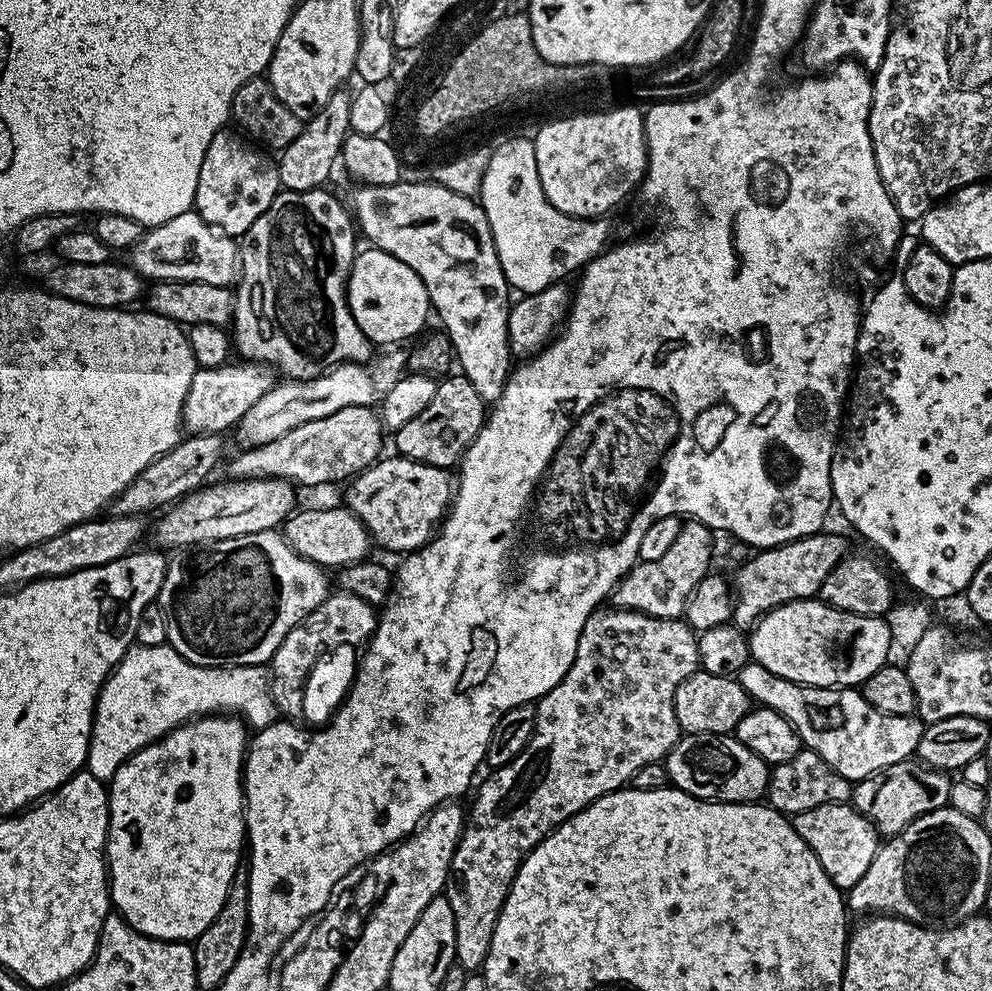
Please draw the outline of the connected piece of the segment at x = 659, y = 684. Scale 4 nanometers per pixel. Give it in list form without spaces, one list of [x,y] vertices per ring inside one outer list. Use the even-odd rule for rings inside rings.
[[[604,606],[592,613],[592,617],[582,626],[582,634],[578,638],[578,650],[570,670],[558,682],[558,686],[551,688],[547,694],[535,701],[536,725],[532,731],[530,742],[506,766],[495,769],[492,777],[481,786],[475,789],[476,797],[472,800],[472,812],[470,808],[470,822],[465,823],[464,833],[460,835],[458,846],[454,850],[452,859],[452,871],[448,874],[446,895],[450,906],[454,910],[456,925],[456,958],[455,963],[461,964],[468,974],[476,974],[484,967],[484,959],[490,950],[490,942],[494,934],[494,926],[498,922],[498,914],[508,897],[510,886],[514,882],[516,872],[520,869],[520,862],[527,853],[536,849],[541,842],[552,833],[562,822],[566,822],[574,814],[578,814],[586,806],[590,806],[598,798],[602,798],[611,792],[621,791],[642,770],[642,766],[661,763],[667,757],[668,751],[680,741],[682,735],[680,723],[674,710],[674,694],[676,688],[686,682],[700,668],[700,642],[697,633],[683,619],[671,620],[670,618],[654,618],[641,612],[627,612],[625,608],[615,606]]]

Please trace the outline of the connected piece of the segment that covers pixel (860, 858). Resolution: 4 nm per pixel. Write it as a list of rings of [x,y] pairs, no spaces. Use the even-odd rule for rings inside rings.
[[[851,803],[818,806],[814,810],[806,810],[791,817],[791,821],[802,842],[806,842],[810,850],[814,850],[830,882],[834,882],[834,886],[841,890],[853,888],[858,878],[866,874],[866,869],[869,868],[870,862],[874,862],[874,854],[882,843],[882,837],[876,827],[861,812],[856,811]]]

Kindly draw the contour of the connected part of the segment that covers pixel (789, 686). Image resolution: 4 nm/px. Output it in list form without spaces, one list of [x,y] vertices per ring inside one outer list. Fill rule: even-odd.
[[[755,662],[745,664],[738,679],[749,701],[782,714],[782,718],[794,726],[801,745],[830,762],[830,766],[847,780],[865,780],[878,770],[886,770],[886,766],[913,759],[918,742],[922,742],[926,725],[919,716],[882,714],[882,710],[874,710],[874,706],[866,702],[859,687],[815,688],[809,684],[795,684],[770,674],[766,666]]]

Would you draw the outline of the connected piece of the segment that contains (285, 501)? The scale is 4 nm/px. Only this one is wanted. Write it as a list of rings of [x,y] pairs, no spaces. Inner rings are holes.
[[[266,478],[223,483],[209,483],[171,505],[156,524],[155,547],[160,550],[180,550],[183,544],[211,546],[218,540],[238,538],[242,534],[271,532],[279,529],[297,507],[297,489],[287,480]]]

